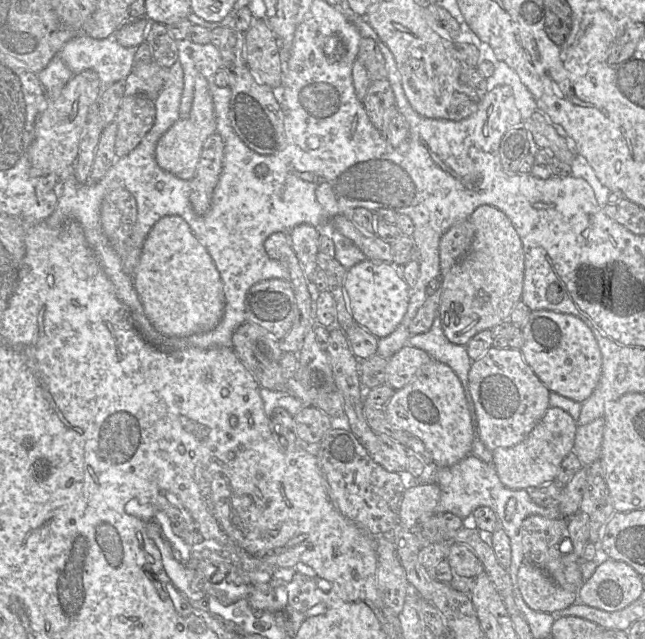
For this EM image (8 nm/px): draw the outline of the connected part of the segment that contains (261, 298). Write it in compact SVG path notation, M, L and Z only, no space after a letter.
M267 279L254 284L245 299L246 319L266 329L281 340L295 318L295 296L289 281Z

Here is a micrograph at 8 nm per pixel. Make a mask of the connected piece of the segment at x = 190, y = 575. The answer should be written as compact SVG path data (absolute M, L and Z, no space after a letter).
M150 531L149 535L156 542L161 552L166 573L177 589L181 591L182 595L185 595L189 599L201 599L202 597L206 597L205 594L193 593L192 583L196 578L196 572L174 558L169 543L160 536L160 533Z

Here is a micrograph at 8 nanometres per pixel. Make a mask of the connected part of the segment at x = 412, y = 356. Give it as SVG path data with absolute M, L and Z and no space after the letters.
M405 345L388 359L386 367L386 383L394 390L399 390L409 384L418 370L432 360L422 349Z

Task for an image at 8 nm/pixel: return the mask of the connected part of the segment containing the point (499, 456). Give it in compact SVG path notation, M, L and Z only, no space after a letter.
M550 406L522 442L492 451L493 464L503 485L510 489L528 489L556 482L562 460L573 451L577 426L577 422L566 411Z

